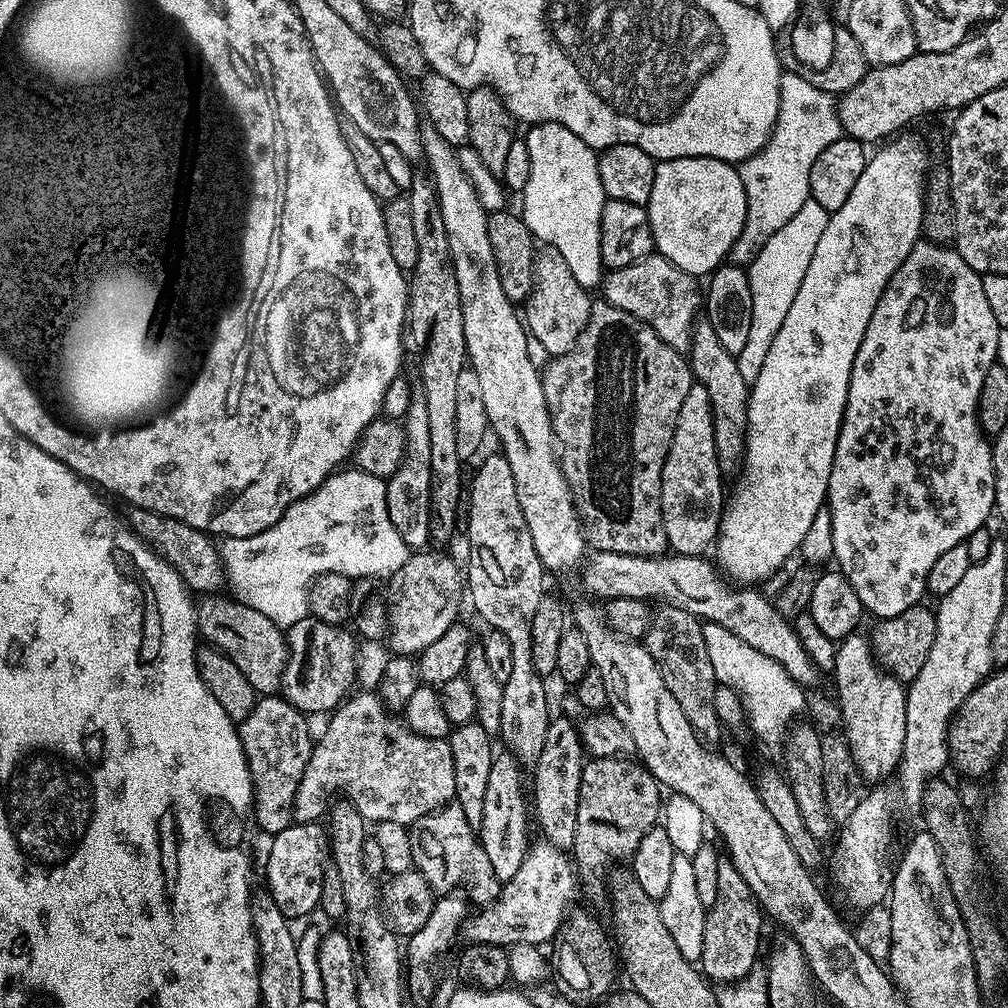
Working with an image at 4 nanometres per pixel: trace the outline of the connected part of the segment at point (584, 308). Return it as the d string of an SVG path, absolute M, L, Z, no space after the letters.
M544 250L544 253L541 251L535 257L534 283L535 286L522 312L527 331L531 339L542 342L549 357L565 356L582 334L588 316L592 313L593 301L588 300L589 293L581 287L574 274L570 274L566 258L551 250Z

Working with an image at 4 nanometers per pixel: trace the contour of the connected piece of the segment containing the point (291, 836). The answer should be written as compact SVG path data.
M292 823L286 830L271 837L272 845L268 848L268 888L267 895L287 917L313 915L312 911L320 904L324 896L324 879L330 876L329 829L323 823Z

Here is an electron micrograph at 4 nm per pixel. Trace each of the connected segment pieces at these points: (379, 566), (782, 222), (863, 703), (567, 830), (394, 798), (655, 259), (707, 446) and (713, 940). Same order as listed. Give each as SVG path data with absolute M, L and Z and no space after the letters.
M359 470L344 471L333 472L311 495L291 504L274 526L253 536L227 537L219 545L227 581L236 587L235 595L243 603L258 610L258 614L266 614L266 618L270 618L270 622L282 630L287 630L294 626L294 622L310 614L312 585L321 576L342 574L353 578L392 578L408 561L410 550L406 542L402 542L398 530L394 530L394 522L390 522L390 510L386 506L387 483L374 474Z
M785 71L780 77L780 110L772 137L763 151L743 161L738 168L742 186L746 186L748 210L746 226L730 253L735 263L747 265L770 234L782 230L802 210L810 198L810 166L814 166L814 160L830 142L841 139L840 113L834 96L814 86L807 75Z
M853 631L839 641L836 650L836 686L840 690L840 704L848 723L846 735L852 756L861 772L893 771L906 747L906 688L891 672L882 667L873 641Z
M552 714L546 726L545 738L538 747L536 777L530 780L530 800L534 805L534 820L540 823L543 839L559 848L571 849L574 830L578 830L578 798L580 779L586 763L586 749L579 727L568 716Z
M358 692L349 695L344 703L327 717L327 720L329 719L328 725L322 728L322 731L319 733L319 736L323 740L332 740L332 744L336 744L336 748L332 748L332 772L336 772L336 780L340 780L340 784L344 784L345 792L342 795L343 799L345 801L349 800L352 803L352 806L350 806L351 811L360 815L365 822L385 820L386 822L398 822L399 824L411 826L415 820L422 818L427 812L432 812L433 809L439 808L441 804L445 803L453 795L455 782L454 758L451 757L451 746L447 739L435 740L434 738L423 736L418 732L413 732L399 715L396 715L396 717L388 713L390 711L389 705L377 693L376 697L372 692Z
M653 254L644 260L639 260L637 264L609 271L602 281L603 288L603 299L607 303L618 306L618 310L626 310L626 314L634 318L643 320L660 335L662 342L666 342L666 346L670 346L674 351L681 354L691 353L692 338L698 323L696 315L699 312L701 315L702 312L702 284L697 277L674 266L666 257Z
M693 382L690 391L687 392L685 400L682 401L682 410L678 410L678 418L674 426L674 438L670 442L670 450L666 454L666 462L662 466L662 494L660 495L660 505L662 506L662 522L664 523L664 533L668 539L667 547L678 556L704 556L707 548L717 543L720 535L720 522L724 515L726 499L724 500L724 484L718 464L718 454L714 446L714 422L712 421L712 406L710 404L710 394L706 392L706 386L699 382Z
M744 881L740 888L730 888L730 898L726 898L726 904L722 904L722 914L714 914L710 908L707 909L706 914L714 916L714 928L705 925L698 966L711 983L736 984L743 981L751 970L758 952L760 932L760 916L755 903L757 901L751 889Z

